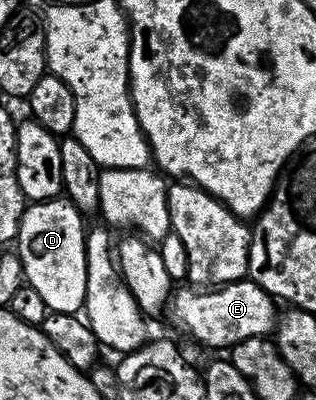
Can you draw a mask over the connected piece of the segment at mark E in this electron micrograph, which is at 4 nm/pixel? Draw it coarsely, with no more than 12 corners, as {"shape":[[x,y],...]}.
{"shape":[[258,283],[177,288],[172,321],[208,349],[271,334],[277,302]]}

